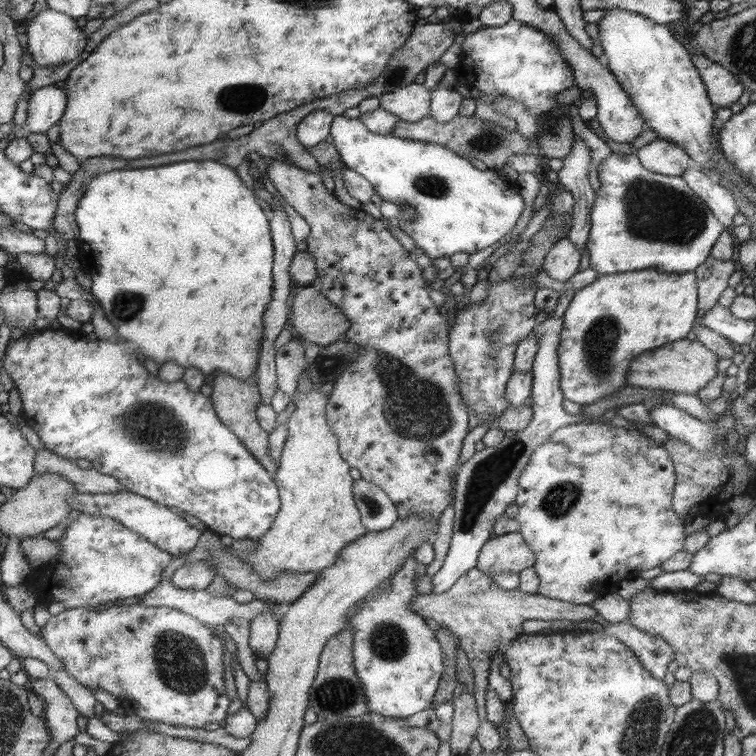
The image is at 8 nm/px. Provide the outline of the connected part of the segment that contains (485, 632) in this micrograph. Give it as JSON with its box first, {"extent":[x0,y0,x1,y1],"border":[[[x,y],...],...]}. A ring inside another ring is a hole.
{"extent":[409,567,597,721],"border":[[[476,567],[467,570],[443,594],[419,594],[409,601],[409,608],[423,618],[431,618],[439,625],[447,626],[457,639],[459,649],[466,655],[474,674],[473,697],[477,716],[481,721],[486,719],[485,688],[488,686],[487,674],[492,657],[522,632],[521,624],[527,620],[587,621],[597,614],[591,605],[558,601],[539,594],[525,594],[518,588],[512,591],[503,590],[493,582],[491,576],[483,574]]]}

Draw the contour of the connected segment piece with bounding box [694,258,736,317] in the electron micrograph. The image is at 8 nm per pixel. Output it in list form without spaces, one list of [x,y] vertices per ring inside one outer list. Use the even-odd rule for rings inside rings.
[[[707,258],[695,268],[698,284],[697,317],[701,317],[701,313],[705,313],[717,303],[717,298],[727,288],[727,278],[735,270],[731,259],[719,261],[715,258]]]

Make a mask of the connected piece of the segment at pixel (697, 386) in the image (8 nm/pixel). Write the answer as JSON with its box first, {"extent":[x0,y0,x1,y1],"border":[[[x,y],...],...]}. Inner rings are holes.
{"extent":[626,338,718,395],"border":[[[686,338],[641,352],[633,358],[637,360],[631,362],[631,370],[626,373],[626,385],[657,389],[664,393],[696,395],[718,374],[717,356],[701,346],[699,341]]]}

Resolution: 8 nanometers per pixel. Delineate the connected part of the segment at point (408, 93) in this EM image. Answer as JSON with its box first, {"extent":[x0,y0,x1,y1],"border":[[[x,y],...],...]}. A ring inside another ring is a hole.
{"extent":[379,84,429,122],"border":[[[407,84],[379,96],[379,108],[407,122],[417,122],[429,112],[429,92],[419,84]]]}

